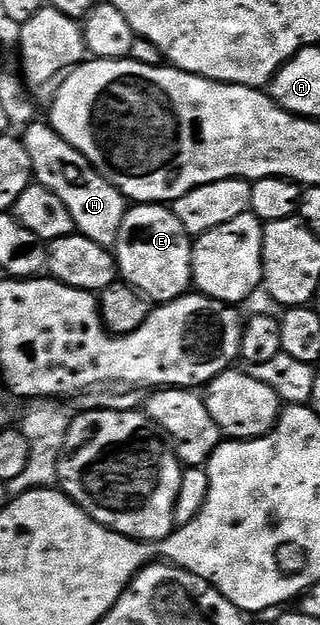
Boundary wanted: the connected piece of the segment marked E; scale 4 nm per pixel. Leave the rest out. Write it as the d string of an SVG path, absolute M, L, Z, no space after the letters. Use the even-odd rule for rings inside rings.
M140 203L131 206L124 217L120 237L116 244L118 274L131 287L145 295L151 304L172 303L191 290L192 237L180 225L180 217L160 203Z

